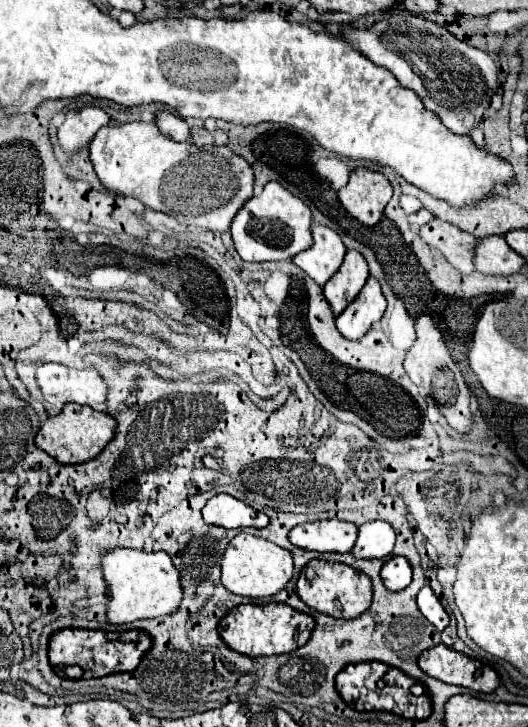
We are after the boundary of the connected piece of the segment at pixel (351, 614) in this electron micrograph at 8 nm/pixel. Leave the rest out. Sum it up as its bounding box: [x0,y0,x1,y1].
[296,560,372,618]

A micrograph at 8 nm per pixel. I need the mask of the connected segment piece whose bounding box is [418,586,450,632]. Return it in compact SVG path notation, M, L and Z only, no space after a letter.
M424 586L424 588L418 592L418 608L420 608L420 612L422 612L440 632L448 626L450 618L448 618L446 610L442 608L438 596L432 592L430 586Z

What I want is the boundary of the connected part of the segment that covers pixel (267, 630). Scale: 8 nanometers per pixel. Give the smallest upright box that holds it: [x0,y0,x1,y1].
[220,604,314,656]

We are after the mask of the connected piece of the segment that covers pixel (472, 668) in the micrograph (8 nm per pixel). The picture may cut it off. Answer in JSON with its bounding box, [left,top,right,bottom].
[418,644,482,688]

